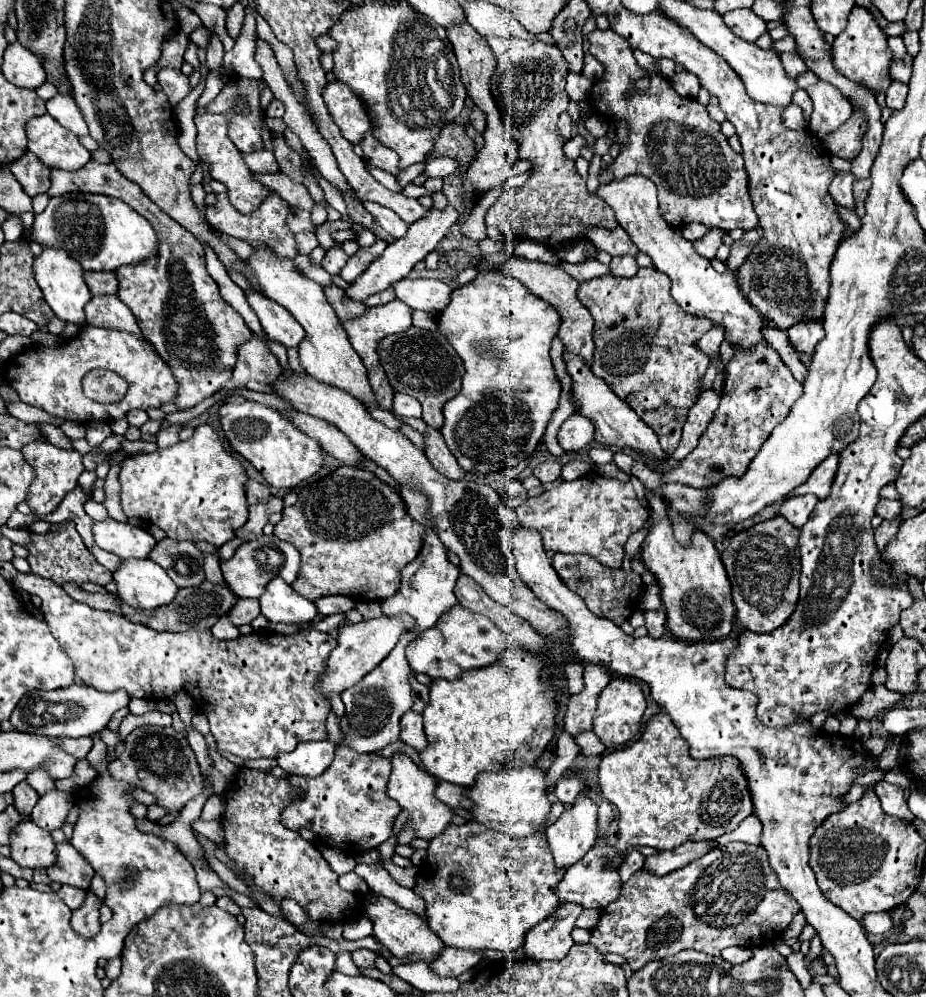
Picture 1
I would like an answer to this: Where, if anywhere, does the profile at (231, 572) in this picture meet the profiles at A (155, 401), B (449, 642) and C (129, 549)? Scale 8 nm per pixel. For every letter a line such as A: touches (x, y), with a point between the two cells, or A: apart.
A: apart
B: apart
C: apart

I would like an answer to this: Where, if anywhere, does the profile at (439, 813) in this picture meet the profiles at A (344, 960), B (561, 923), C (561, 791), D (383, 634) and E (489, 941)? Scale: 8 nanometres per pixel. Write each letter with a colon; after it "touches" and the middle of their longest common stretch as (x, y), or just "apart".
A: apart
B: apart
C: apart
D: apart
E: touches (441, 832)

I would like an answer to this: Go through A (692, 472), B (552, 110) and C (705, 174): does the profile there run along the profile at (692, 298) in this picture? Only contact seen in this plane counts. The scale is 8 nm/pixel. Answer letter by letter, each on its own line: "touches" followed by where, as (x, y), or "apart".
A: touches (748, 350)
B: touches (609, 207)
C: touches (656, 195)

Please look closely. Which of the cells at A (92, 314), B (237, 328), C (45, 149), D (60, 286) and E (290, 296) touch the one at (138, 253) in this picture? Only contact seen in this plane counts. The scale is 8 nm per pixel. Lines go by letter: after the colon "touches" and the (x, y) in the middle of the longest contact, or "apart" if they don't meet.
A: apart
B: touches (127, 205)
C: apart
D: touches (68, 254)
E: apart

